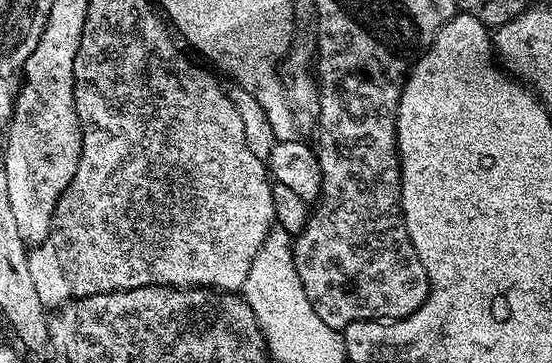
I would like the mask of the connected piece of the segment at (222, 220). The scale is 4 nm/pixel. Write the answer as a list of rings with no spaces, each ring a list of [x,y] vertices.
[[[85,19],[84,33],[80,39],[87,37],[87,45],[101,47],[105,59],[111,61],[115,67],[115,79],[119,79],[119,99],[125,113],[131,111],[131,121],[125,115],[125,129],[131,131],[131,139],[135,143],[129,147],[133,151],[133,163],[127,165],[125,181],[119,183],[69,183],[56,203],[55,217],[51,223],[50,236],[42,244],[34,246],[29,253],[29,272],[32,273],[33,287],[37,287],[37,295],[42,299],[44,306],[58,307],[80,297],[92,297],[98,293],[117,293],[121,289],[136,289],[146,285],[170,285],[172,289],[189,289],[192,287],[206,287],[216,291],[239,291],[253,266],[253,259],[262,249],[267,234],[273,228],[275,221],[274,199],[271,194],[273,181],[265,168],[264,162],[257,155],[249,151],[245,141],[244,124],[238,115],[237,107],[230,102],[225,89],[215,82],[211,73],[206,73],[199,65],[194,65],[181,50],[178,49],[176,38],[167,41],[167,45],[159,45],[159,41],[143,41],[143,37],[127,37],[127,33],[115,33],[111,37],[111,25],[115,21],[103,21],[103,29],[95,29],[91,21]]]

